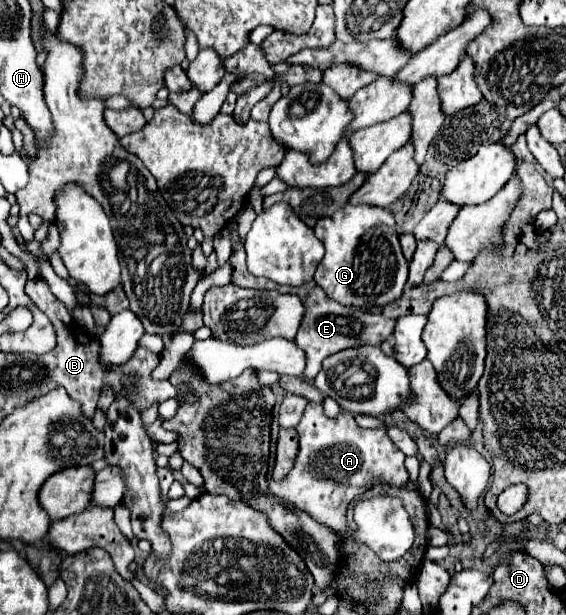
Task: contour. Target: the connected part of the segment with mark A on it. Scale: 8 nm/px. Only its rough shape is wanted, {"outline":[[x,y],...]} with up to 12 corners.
{"outline":[[309,402],[275,496],[351,536],[345,510],[375,480],[409,482],[385,426]]}

